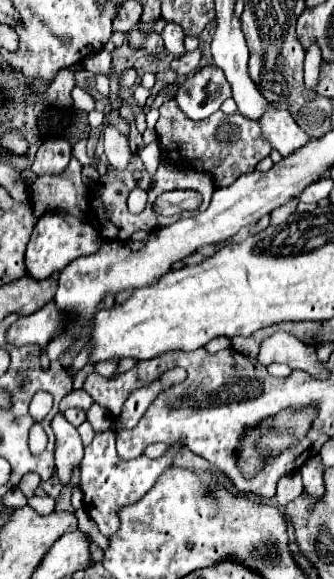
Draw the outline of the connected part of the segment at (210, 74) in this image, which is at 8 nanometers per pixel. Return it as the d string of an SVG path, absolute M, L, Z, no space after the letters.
M206 65L194 75L188 75L176 89L178 107L190 119L204 119L220 109L224 99L232 97L232 87L224 79L224 71L216 65Z

